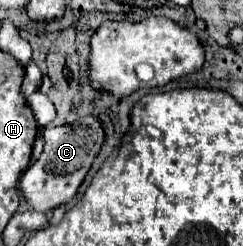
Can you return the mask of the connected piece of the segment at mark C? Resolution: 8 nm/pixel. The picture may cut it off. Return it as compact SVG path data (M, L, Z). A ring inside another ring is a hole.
M86 116L76 120L74 124L66 124L60 128L44 128L44 150L42 156L28 166L28 170L20 178L20 190L28 202L30 210L50 212L62 202L74 198L80 182L92 166L94 156L104 142L104 130L94 116Z

